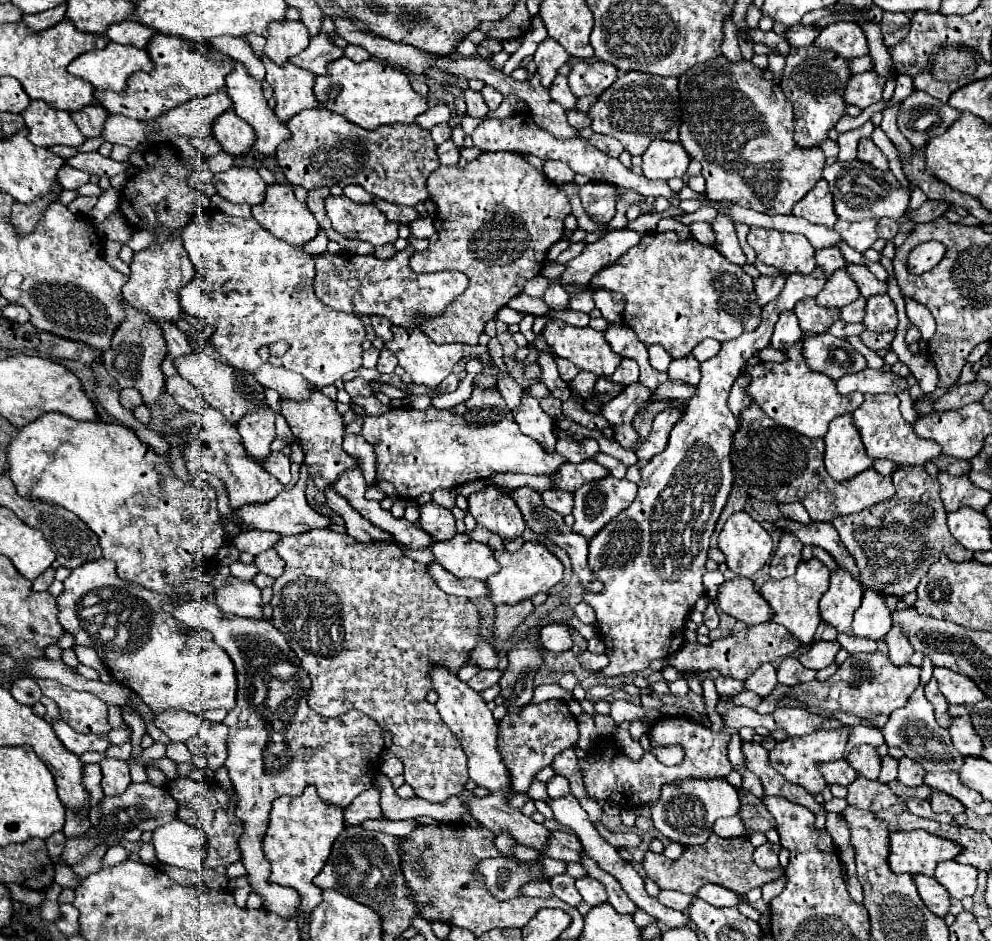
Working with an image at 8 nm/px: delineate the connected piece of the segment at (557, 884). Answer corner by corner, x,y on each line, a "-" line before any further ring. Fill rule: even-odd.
567,873
563,875
555,875
551,877
551,887
553,887
553,895
559,897
561,901
577,907
581,903
581,895
577,893
577,887
575,887
575,879

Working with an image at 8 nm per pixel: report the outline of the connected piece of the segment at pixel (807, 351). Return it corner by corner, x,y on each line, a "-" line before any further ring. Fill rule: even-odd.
827,333
803,339
803,357
811,369
825,371
835,381
867,367
865,357
857,353
847,341

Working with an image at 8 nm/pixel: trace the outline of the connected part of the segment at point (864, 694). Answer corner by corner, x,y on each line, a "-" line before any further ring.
879,651
855,653
855,655
849,655
845,659
845,663
835,671
835,675
831,675
825,683
809,681
809,683
801,683
797,687
785,687
779,683
775,687
775,691
769,697
765,697
755,711
771,713
773,709
777,709
777,701
781,697
791,695
799,703
817,705
825,711
847,711
847,713
859,715
863,719
869,719
873,725
881,727
881,725
885,725
885,721
889,719
889,715
895,709
901,709
907,703
909,693
913,693
919,687
919,673
921,673
921,667
915,667
911,663
897,667
889,661
889,657
881,655

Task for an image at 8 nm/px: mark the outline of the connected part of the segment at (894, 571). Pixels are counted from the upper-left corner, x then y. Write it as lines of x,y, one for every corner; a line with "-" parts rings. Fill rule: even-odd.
899,465
893,471
893,485
895,495
891,499
849,517
833,517
831,525
857,561
863,585
883,595
903,597
917,589
921,577
941,553
958,563
973,559
973,553
963,549
949,533
947,511
939,499
939,481
923,467

